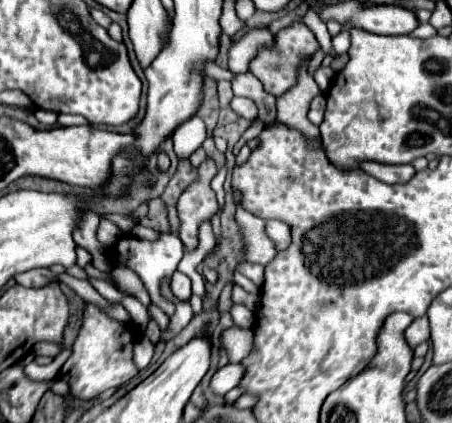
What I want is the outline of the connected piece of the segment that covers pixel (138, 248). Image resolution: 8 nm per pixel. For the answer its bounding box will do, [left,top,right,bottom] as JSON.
[113,234,185,316]

